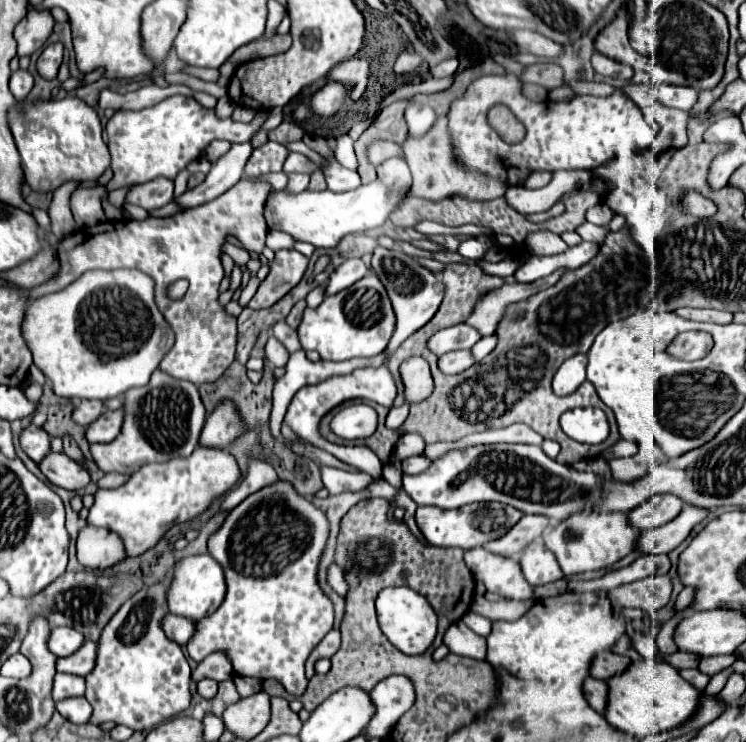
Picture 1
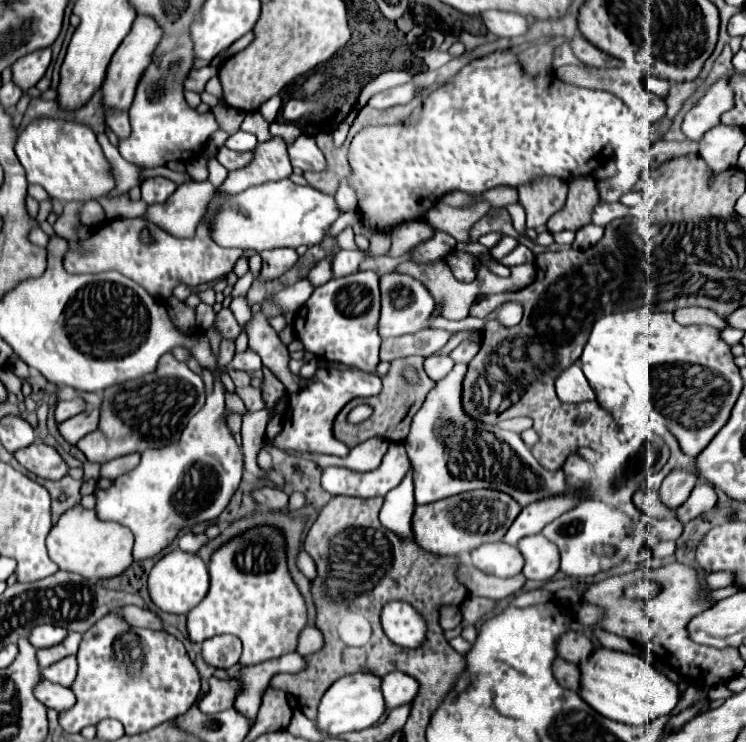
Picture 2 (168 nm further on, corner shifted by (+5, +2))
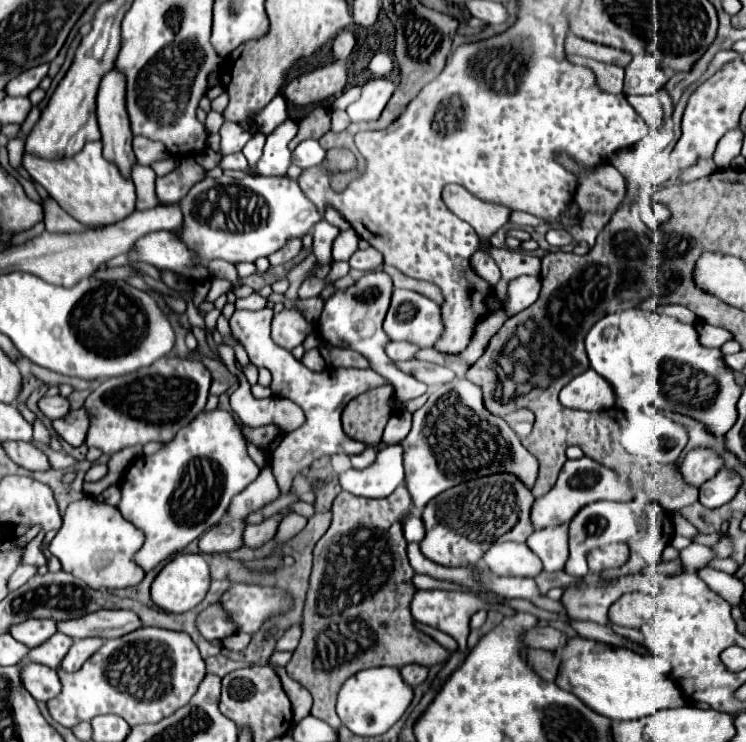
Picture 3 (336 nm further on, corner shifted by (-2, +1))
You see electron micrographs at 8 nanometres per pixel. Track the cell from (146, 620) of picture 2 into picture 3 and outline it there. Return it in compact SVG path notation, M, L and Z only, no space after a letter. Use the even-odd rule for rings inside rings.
M99 610L75 620L61 620L57 628L61 634L77 638L119 638L141 626L141 620L131 610Z

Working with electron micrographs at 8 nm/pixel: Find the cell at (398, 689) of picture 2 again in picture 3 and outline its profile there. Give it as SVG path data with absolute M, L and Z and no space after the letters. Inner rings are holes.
M407 664L407 666L401 668L401 676L411 686L419 686L427 678L427 672L429 672L429 668L427 666L421 666L421 664Z

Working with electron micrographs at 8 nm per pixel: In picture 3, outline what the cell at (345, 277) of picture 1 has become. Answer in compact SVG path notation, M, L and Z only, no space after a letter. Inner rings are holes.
M367 248L367 250L357 250L351 258L349 258L349 264L351 264L351 268L355 268L355 270L365 270L365 272L369 272L369 270L377 270L381 264L383 264L383 254L379 252L379 250L375 250L375 248Z

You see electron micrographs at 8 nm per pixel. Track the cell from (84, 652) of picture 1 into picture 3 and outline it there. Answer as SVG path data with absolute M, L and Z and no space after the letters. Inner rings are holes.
M55 634L47 644L39 644L39 648L29 650L27 658L31 662L39 662L39 664L45 664L49 668L57 668L61 664L63 656L69 652L71 644L73 644L71 638Z

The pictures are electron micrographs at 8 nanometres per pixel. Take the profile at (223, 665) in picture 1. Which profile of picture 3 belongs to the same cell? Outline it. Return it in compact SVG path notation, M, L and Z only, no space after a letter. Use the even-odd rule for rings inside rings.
M237 632L235 636L225 638L221 644L223 644L223 648L227 648L227 650L235 650L235 652L239 652L239 650L247 648L249 640L251 640L251 636L247 636L245 632Z

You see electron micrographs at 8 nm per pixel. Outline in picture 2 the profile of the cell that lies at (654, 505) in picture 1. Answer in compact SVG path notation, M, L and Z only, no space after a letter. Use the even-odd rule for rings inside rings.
M674 469L658 489L660 503L666 505L670 511L676 511L690 495L692 487L696 483L696 475L688 469Z

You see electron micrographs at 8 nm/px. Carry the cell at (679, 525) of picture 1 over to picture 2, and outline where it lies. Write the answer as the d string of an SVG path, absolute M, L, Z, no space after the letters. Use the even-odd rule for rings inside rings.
M698 481L696 487L692 489L690 497L676 509L676 519L682 525L686 525L688 521L696 519L698 515L710 511L714 505L716 505L716 491L708 483Z

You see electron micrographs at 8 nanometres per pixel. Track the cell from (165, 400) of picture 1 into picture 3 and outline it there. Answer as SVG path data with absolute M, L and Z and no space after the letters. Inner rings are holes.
M163 358L151 364L151 368L105 380L83 404L91 420L85 444L89 448L97 446L105 454L115 454L135 444L169 442L203 410L209 384L211 374L203 362L181 358Z

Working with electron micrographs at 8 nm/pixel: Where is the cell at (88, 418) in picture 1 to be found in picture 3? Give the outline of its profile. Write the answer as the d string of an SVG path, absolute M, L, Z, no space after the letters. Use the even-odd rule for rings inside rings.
M43 396L37 406L49 420L57 420L69 412L69 402L63 396Z

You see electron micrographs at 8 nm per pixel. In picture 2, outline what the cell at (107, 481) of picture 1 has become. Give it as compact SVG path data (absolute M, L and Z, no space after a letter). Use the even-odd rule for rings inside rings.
M132 453L132 455L126 455L126 457L116 457L116 459L112 459L112 461L108 461L100 467L100 477L114 481L120 475L130 473L138 465L138 461L140 461L138 453Z

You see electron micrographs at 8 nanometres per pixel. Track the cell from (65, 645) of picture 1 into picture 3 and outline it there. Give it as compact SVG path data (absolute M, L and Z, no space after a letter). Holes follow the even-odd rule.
M25 620L23 624L15 624L15 628L9 628L9 634L25 644L27 648L35 648L39 644L43 644L49 636L53 636L57 632L55 622L53 620Z

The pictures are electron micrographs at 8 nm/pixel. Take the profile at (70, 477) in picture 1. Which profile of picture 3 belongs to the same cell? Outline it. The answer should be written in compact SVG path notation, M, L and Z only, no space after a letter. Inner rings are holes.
M7 440L7 444L3 444L3 448L5 448L5 452L9 454L9 458L15 464L19 464L19 466L31 470L31 472L35 472L35 470L49 470L47 456L41 450L37 450L33 442Z

